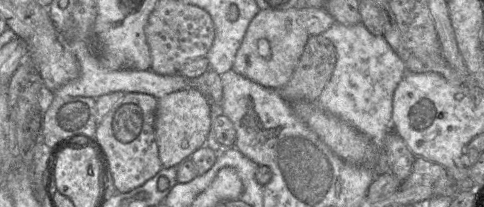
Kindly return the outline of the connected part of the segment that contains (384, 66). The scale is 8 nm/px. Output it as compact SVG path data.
M335 22L321 35L335 46L337 60L316 104L367 136L380 153L388 132L393 129L393 95L406 73L405 64L383 36L373 35L361 22L354 25Z

